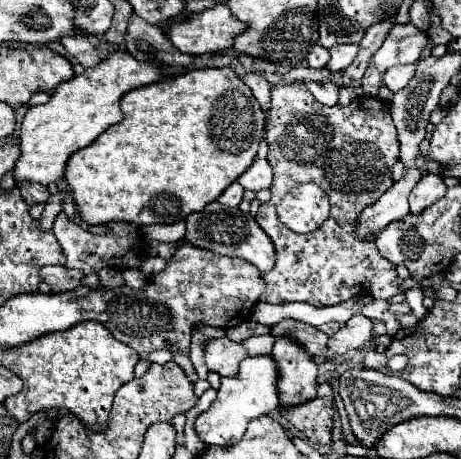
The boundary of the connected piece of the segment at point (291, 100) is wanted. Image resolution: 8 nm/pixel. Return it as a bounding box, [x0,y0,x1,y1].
[256,83,419,307]

